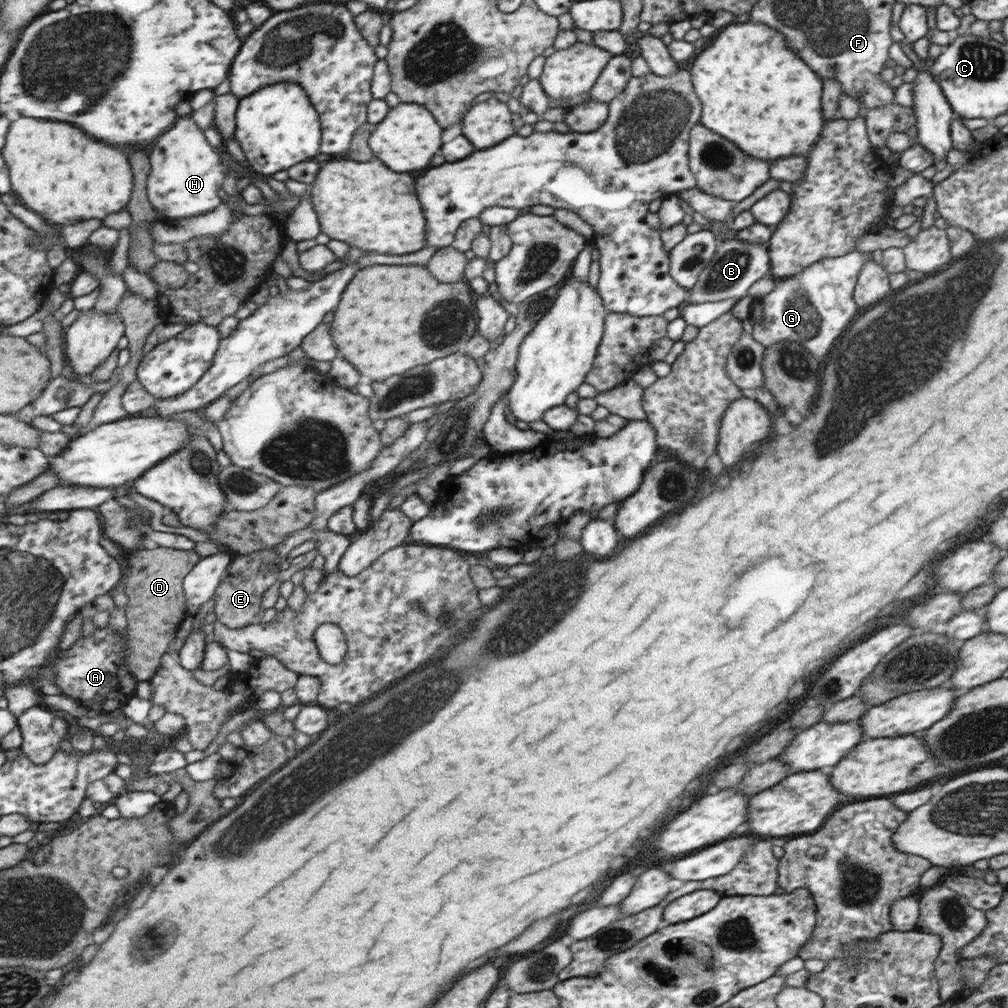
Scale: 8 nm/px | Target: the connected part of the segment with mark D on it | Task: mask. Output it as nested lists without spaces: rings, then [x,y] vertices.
[[[157,547],[155,549],[140,548],[128,560],[130,573],[125,578],[124,592],[129,601],[126,604],[128,616],[129,655],[127,664],[131,664],[131,672],[139,681],[151,681],[158,673],[169,644],[175,640],[179,624],[190,616],[188,612],[188,598],[184,590],[184,578],[197,566],[203,558],[195,550],[177,550],[174,548]]]

